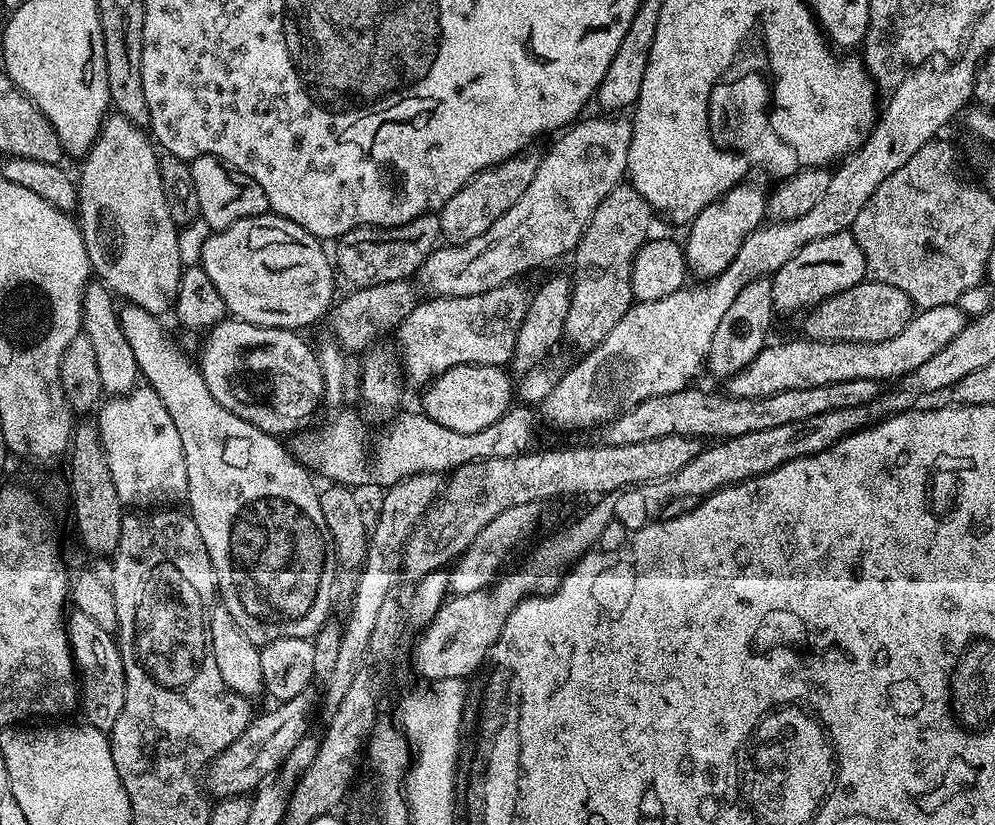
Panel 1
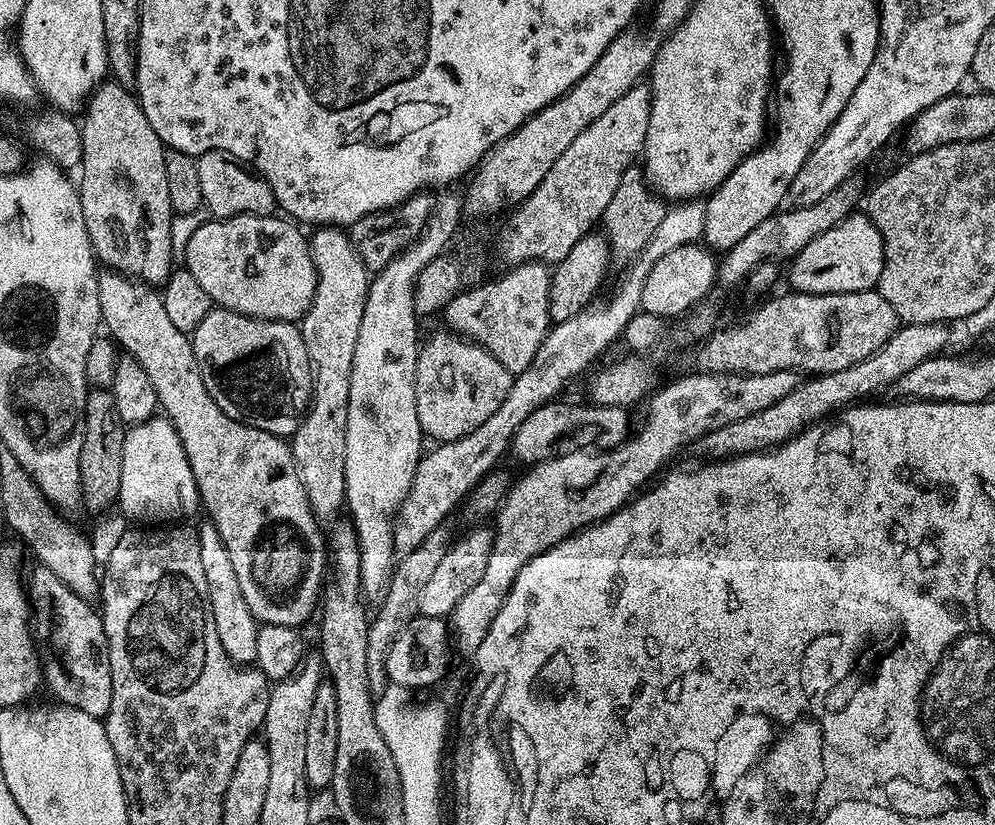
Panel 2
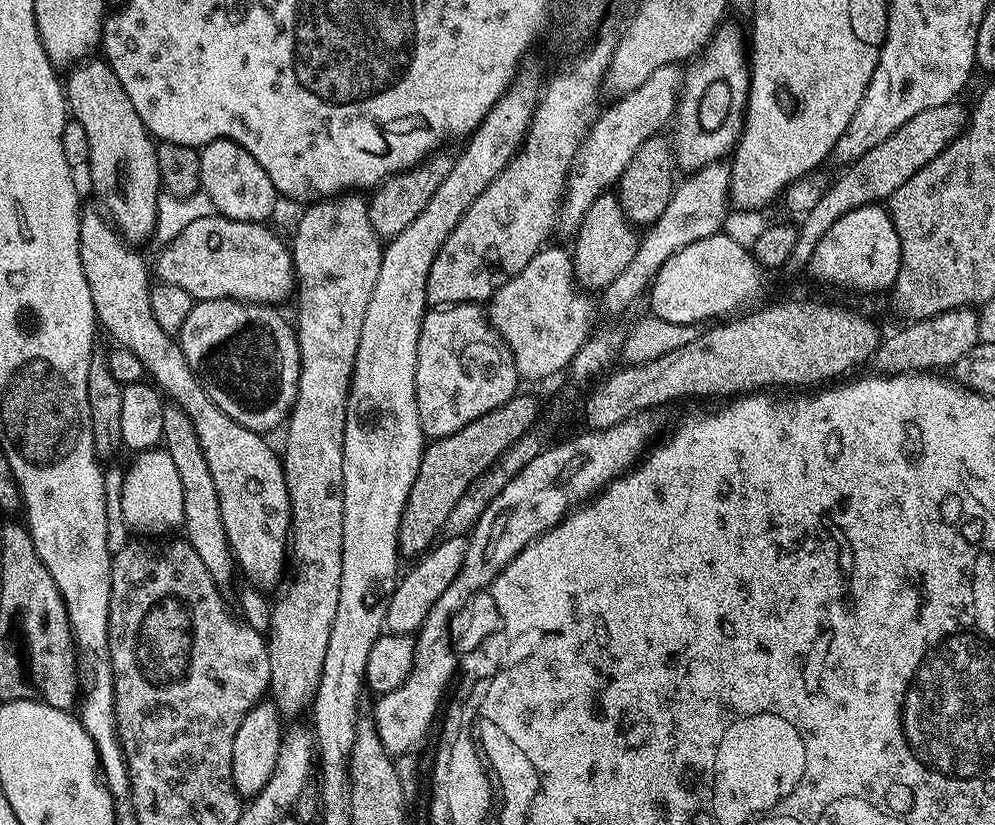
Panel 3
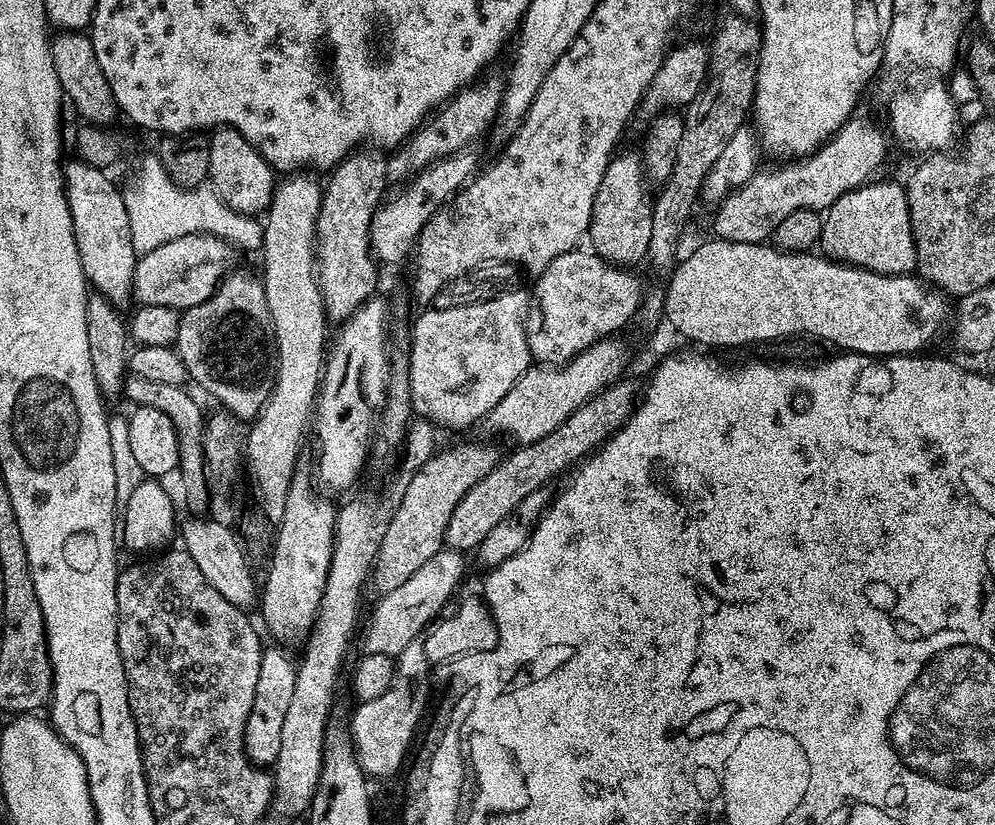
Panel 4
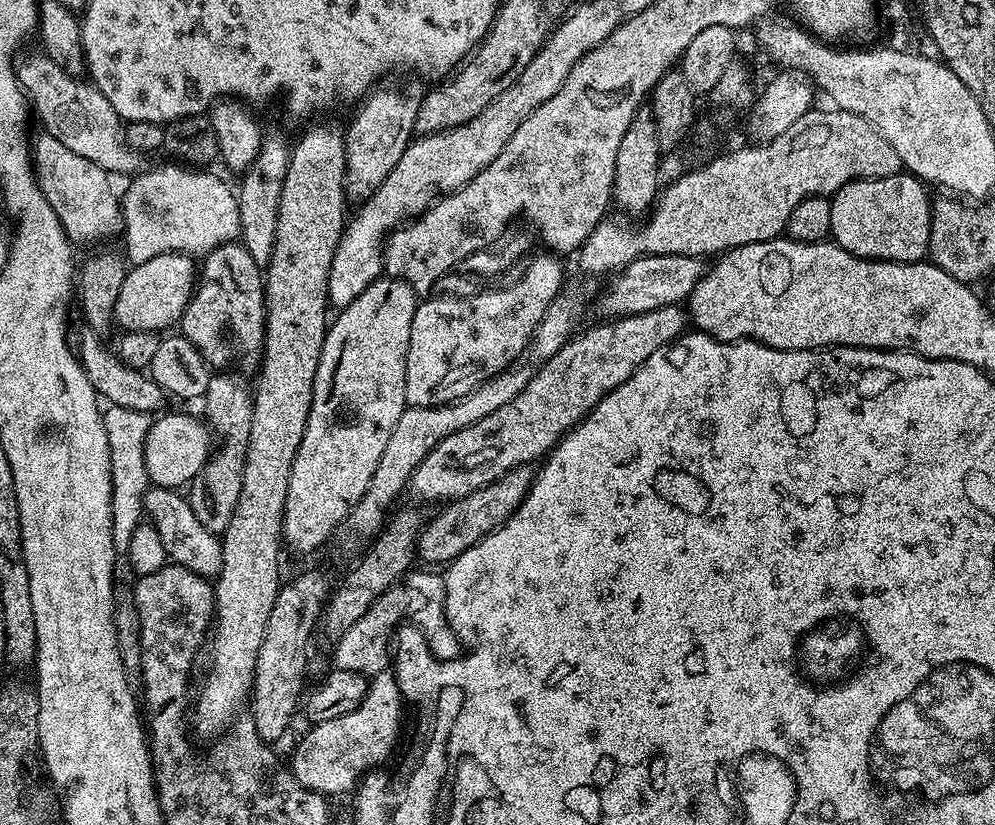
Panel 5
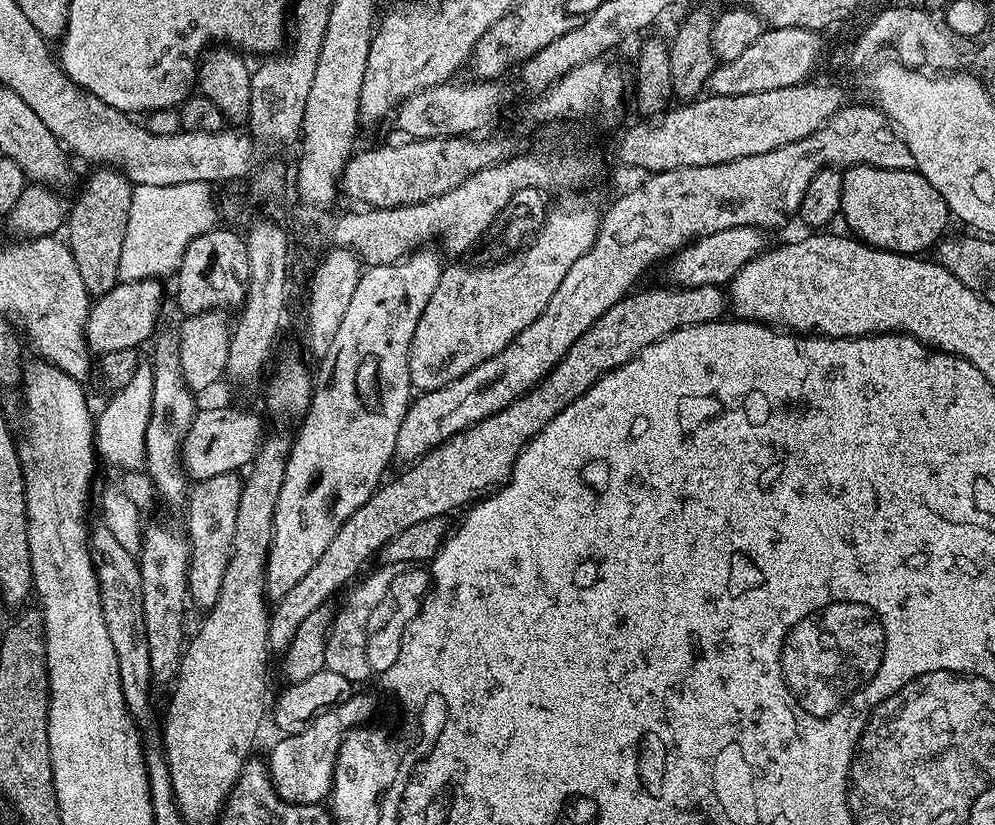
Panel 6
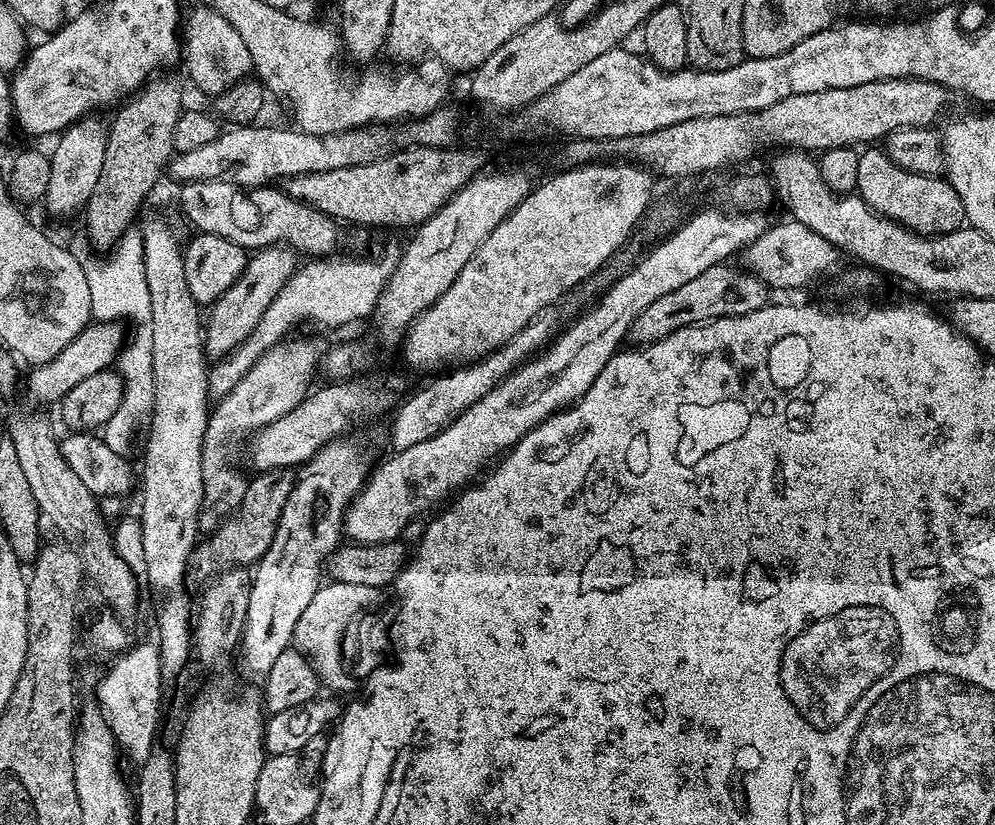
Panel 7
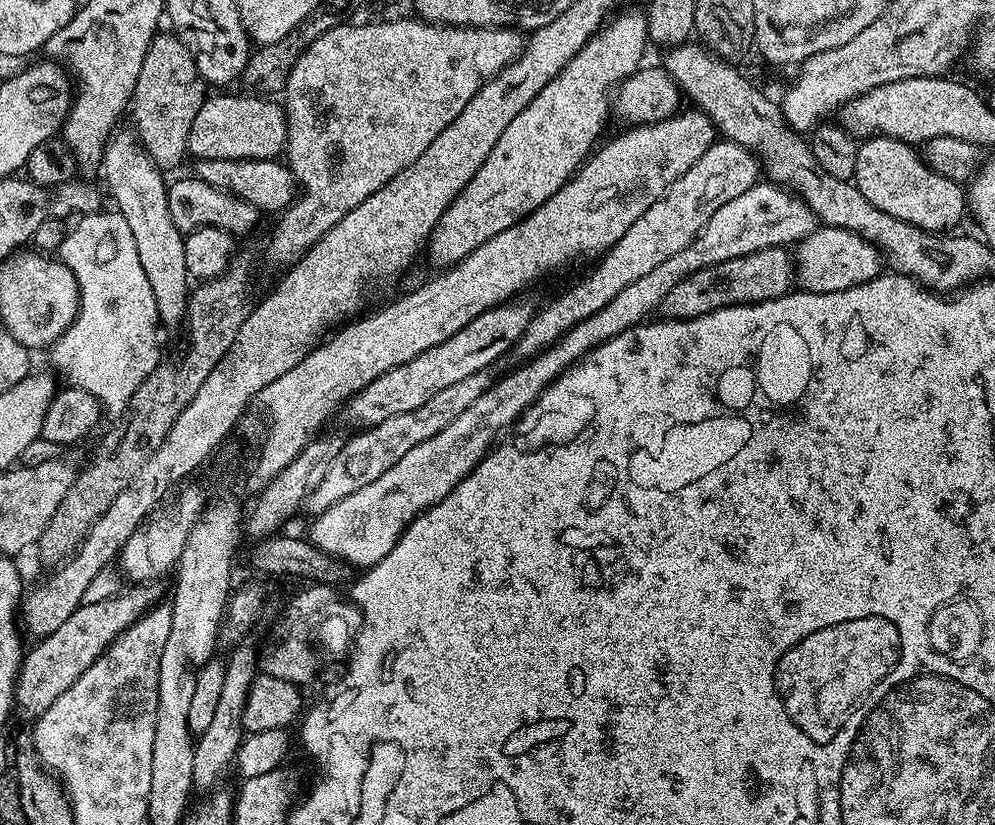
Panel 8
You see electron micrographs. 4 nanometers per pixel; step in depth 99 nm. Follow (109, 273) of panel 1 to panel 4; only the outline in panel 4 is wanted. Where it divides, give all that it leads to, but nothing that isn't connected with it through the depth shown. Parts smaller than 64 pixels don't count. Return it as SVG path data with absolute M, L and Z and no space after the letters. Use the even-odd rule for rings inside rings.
M60 30L51 37L54 71L58 74L60 91L85 121L97 126L111 125L111 120L118 116L116 99L98 66L98 54L94 54L94 42L91 35L84 30Z

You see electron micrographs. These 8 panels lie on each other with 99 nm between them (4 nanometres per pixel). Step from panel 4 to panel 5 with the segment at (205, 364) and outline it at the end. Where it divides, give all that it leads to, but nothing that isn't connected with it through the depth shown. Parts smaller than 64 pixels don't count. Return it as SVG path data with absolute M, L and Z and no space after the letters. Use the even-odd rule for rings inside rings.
M233 242L230 244L223 244L222 246L218 246L212 252L207 253L207 255L203 257L203 260L198 268L198 287L192 293L192 301L184 307L184 312L180 315L178 321L179 331L200 352L200 357L206 363L208 363L209 369L224 370L229 366L232 366L228 364L241 364L241 366L244 368L253 367L253 369L255 369L257 365L261 363L262 357L264 355L264 314L266 309L264 306L265 273L262 271L262 265L260 265L258 262L254 262L254 258L250 258L250 250L246 250L243 243L240 242Z

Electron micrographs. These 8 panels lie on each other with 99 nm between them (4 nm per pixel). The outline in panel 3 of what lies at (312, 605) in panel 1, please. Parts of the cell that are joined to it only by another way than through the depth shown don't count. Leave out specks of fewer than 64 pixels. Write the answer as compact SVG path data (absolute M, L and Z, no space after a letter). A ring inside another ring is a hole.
M85 211L80 217L80 233L78 234L78 254L82 258L82 274L86 274L86 286L90 286L90 298L94 302L96 318L101 329L104 328L116 339L121 348L130 350L142 362L151 383L171 403L186 410L186 418L194 422L194 434L198 434L198 442L202 442L202 454L206 454L206 466L210 466L210 474L214 477L214 490L218 490L218 506L222 506L222 526L226 526L228 547L239 571L251 587L259 590L281 587L290 564L290 533L292 531L292 507L290 494L286 490L284 465L281 457L267 444L265 437L259 432L250 430L234 418L226 415L210 398L210 394L200 380L190 370L190 362L186 362L186 354L182 354L177 337L173 333L162 330L154 318L154 310L150 310L150 264L135 252L133 245L125 240L116 229L116 225L103 211Z

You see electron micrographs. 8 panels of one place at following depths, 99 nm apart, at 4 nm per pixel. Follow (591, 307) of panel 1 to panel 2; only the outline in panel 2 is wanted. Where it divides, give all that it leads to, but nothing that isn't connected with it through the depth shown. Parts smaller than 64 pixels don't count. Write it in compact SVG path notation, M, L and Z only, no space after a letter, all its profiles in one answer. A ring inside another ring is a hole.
M643 167L628 168L626 174L622 174L622 182L618 182L618 190L614 190L614 198L610 198L602 217L602 234L608 240L611 259L615 263L617 260L621 266L638 259L650 238L654 238L654 230L658 230L658 222L662 222L665 211L666 201L650 187Z

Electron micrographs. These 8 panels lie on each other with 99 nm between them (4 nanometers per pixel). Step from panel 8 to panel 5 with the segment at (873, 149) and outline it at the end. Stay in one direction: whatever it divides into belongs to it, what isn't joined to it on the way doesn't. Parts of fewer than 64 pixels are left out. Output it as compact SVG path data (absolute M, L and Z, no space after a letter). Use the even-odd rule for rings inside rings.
M911 174L850 181L830 197L831 239L842 250L864 260L921 263L928 256L932 221L932 200L927 190L925 181Z

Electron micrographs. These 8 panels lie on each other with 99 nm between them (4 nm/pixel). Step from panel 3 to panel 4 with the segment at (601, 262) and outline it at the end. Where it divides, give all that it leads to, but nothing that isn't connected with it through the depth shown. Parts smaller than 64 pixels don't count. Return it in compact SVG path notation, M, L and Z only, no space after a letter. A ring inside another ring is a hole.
M617 151L612 157L612 161L606 166L606 174L602 174L602 186L598 188L598 194L594 200L594 210L592 211L592 221L588 227L587 239L592 240L591 251L607 260L609 264L617 266L636 266L646 257L650 243L651 214L653 197L649 194L649 185L644 178L644 161L641 153Z

